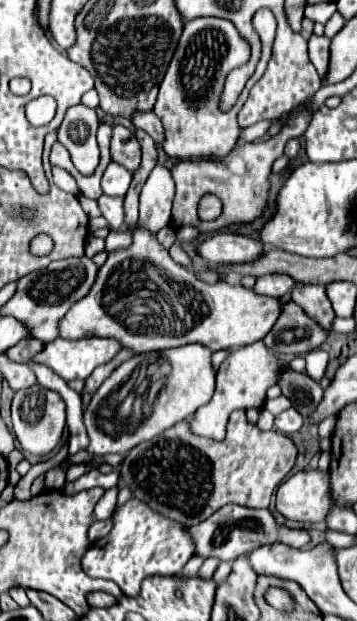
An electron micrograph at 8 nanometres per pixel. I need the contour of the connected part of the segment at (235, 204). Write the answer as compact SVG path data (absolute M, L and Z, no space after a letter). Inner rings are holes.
M306 99L302 105L292 109L288 113L288 121L282 123L280 133L270 137L268 141L238 145L224 159L208 159L208 161L206 159L190 159L190 161L176 163L172 167L172 177L176 181L176 197L174 197L172 217L182 221L184 225L186 223L198 225L198 229L202 233L226 227L230 223L240 223L240 221L246 223L246 221L260 217L262 211L266 209L266 199L268 199L268 191L270 191L268 175L270 175L272 163L278 157L282 157L284 145L290 139L300 139L304 135L304 131L308 129L308 123L312 119L312 111L308 109L308 105L310 105L310 99ZM206 193L212 193L222 201L222 213L218 219L200 221L196 217L196 207Z

